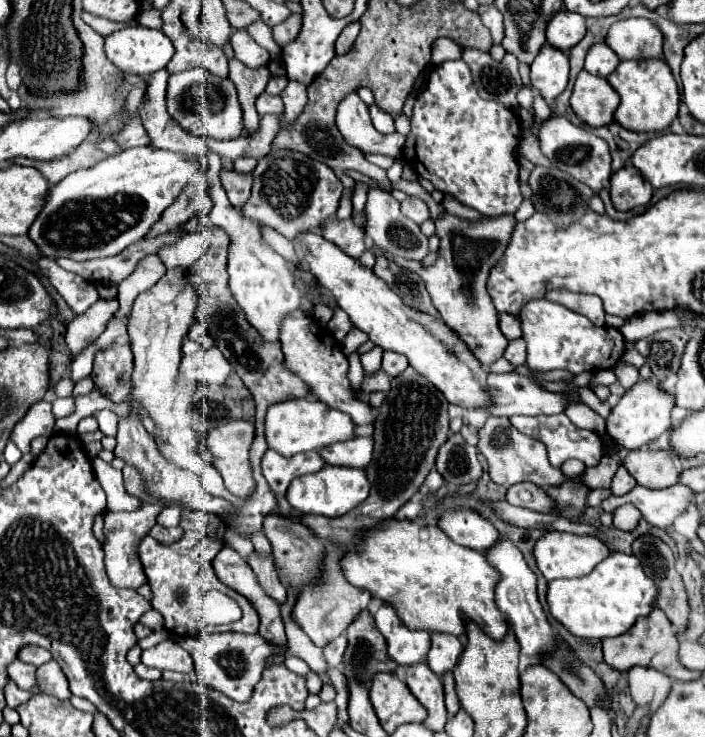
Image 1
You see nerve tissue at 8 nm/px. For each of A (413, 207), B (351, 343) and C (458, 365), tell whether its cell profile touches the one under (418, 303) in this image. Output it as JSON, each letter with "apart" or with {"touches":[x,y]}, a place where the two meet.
{"A":"apart","B":"apart","C":{"touches":[400,296]}}

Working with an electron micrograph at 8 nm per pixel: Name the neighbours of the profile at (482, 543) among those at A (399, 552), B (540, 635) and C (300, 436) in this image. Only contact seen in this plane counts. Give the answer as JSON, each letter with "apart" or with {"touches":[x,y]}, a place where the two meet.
{"A":{"touches":[456,542]},"B":{"touches":[495,545]},"C":"apart"}

